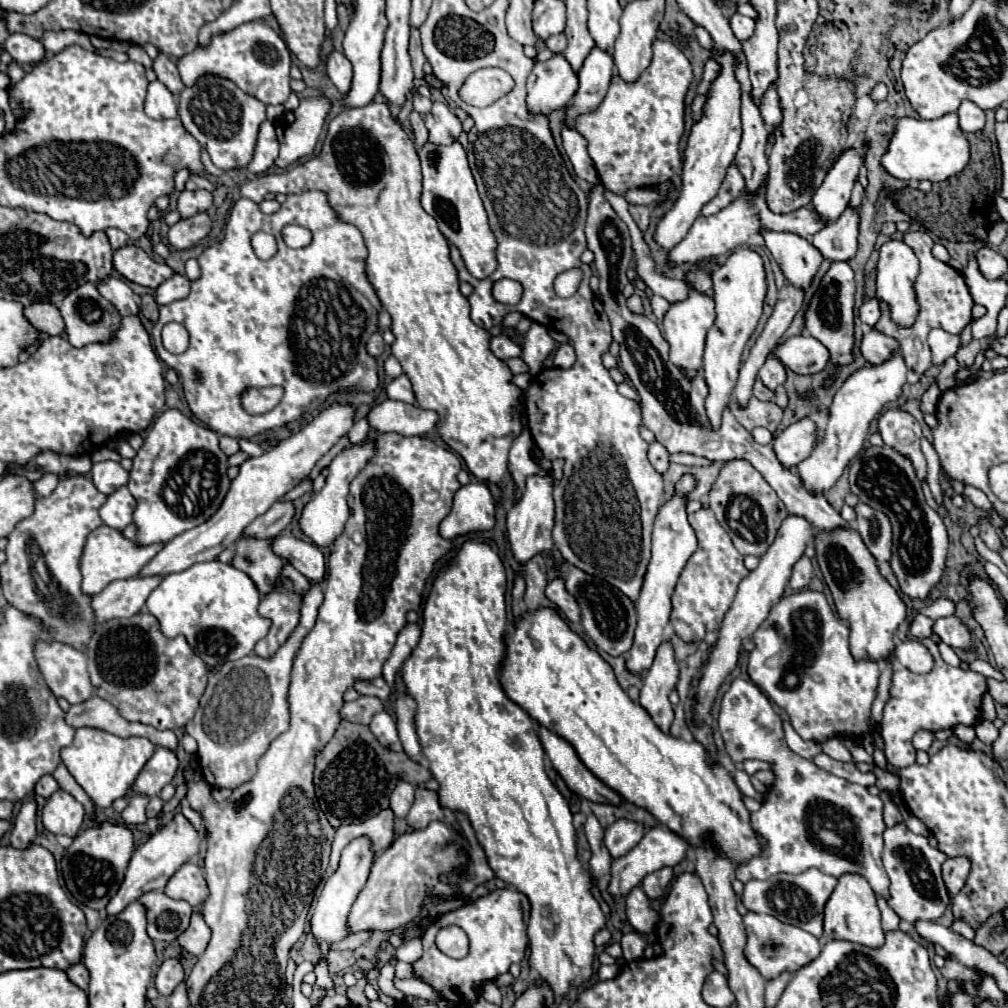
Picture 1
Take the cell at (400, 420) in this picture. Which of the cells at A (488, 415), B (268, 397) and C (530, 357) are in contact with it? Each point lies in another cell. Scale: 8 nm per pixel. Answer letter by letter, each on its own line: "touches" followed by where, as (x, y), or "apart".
A: touches (434, 411)
B: apart
C: apart

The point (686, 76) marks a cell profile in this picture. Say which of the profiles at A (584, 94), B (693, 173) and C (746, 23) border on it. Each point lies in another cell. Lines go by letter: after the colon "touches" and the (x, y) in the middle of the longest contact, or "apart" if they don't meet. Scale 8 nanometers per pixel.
A: touches (598, 106)
B: touches (681, 166)
C: apart

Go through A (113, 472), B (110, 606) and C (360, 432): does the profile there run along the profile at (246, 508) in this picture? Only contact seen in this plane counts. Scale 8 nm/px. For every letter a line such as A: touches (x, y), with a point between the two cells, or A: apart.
A: apart
B: touches (150, 576)
C: touches (352, 425)

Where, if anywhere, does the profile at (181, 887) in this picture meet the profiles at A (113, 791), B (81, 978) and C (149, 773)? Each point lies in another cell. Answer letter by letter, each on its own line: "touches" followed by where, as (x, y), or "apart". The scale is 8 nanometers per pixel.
A: apart
B: apart
C: apart

